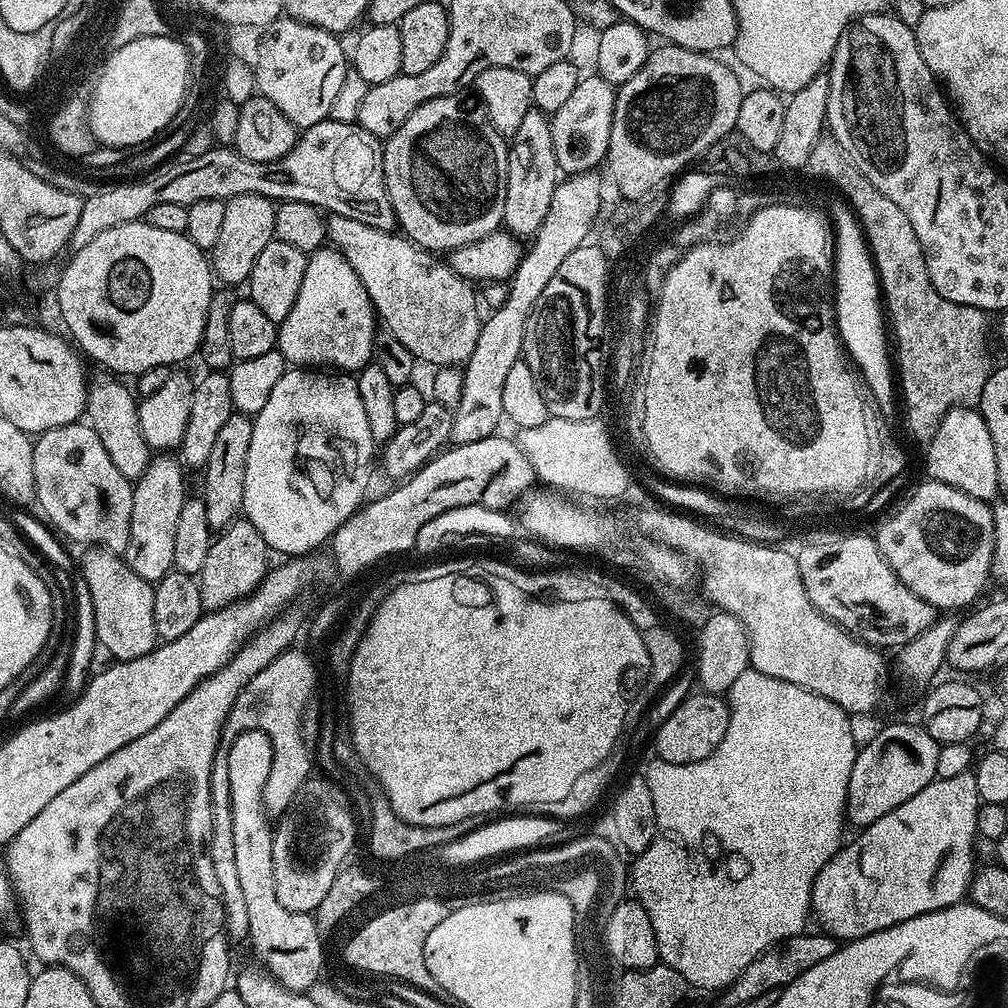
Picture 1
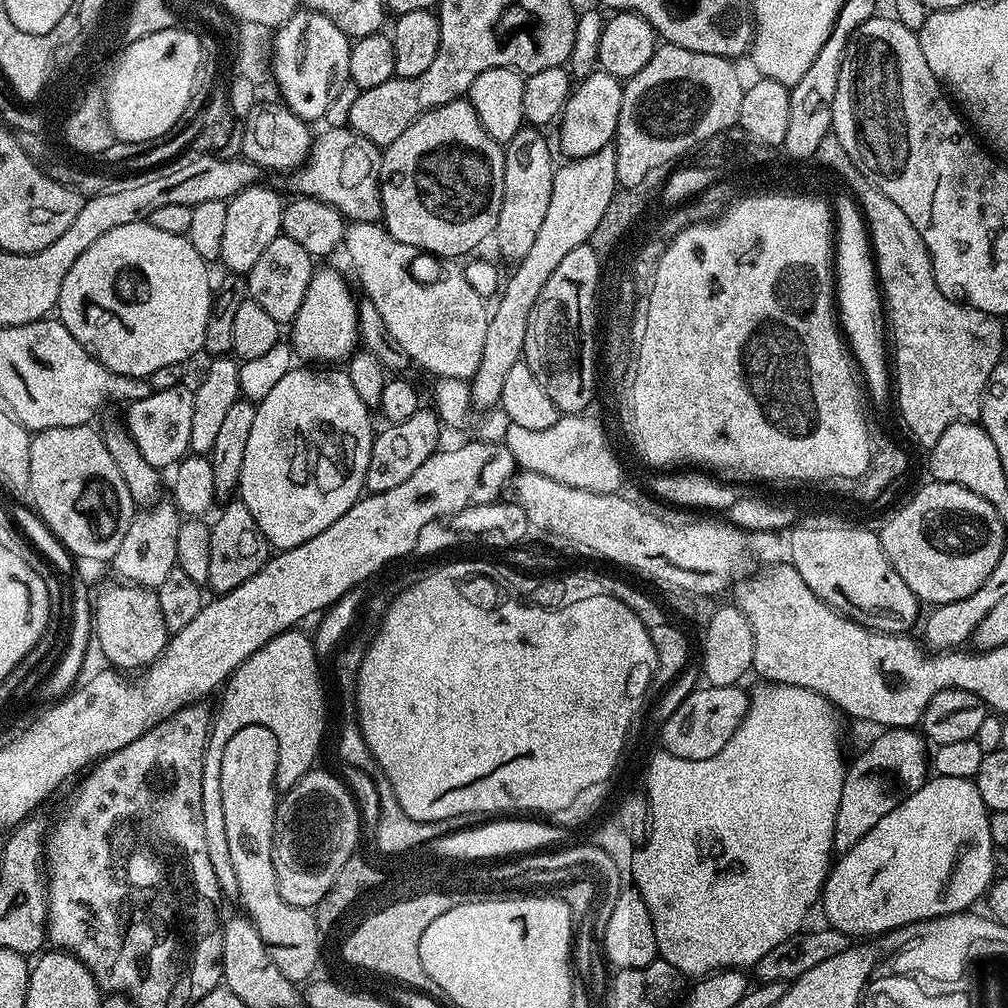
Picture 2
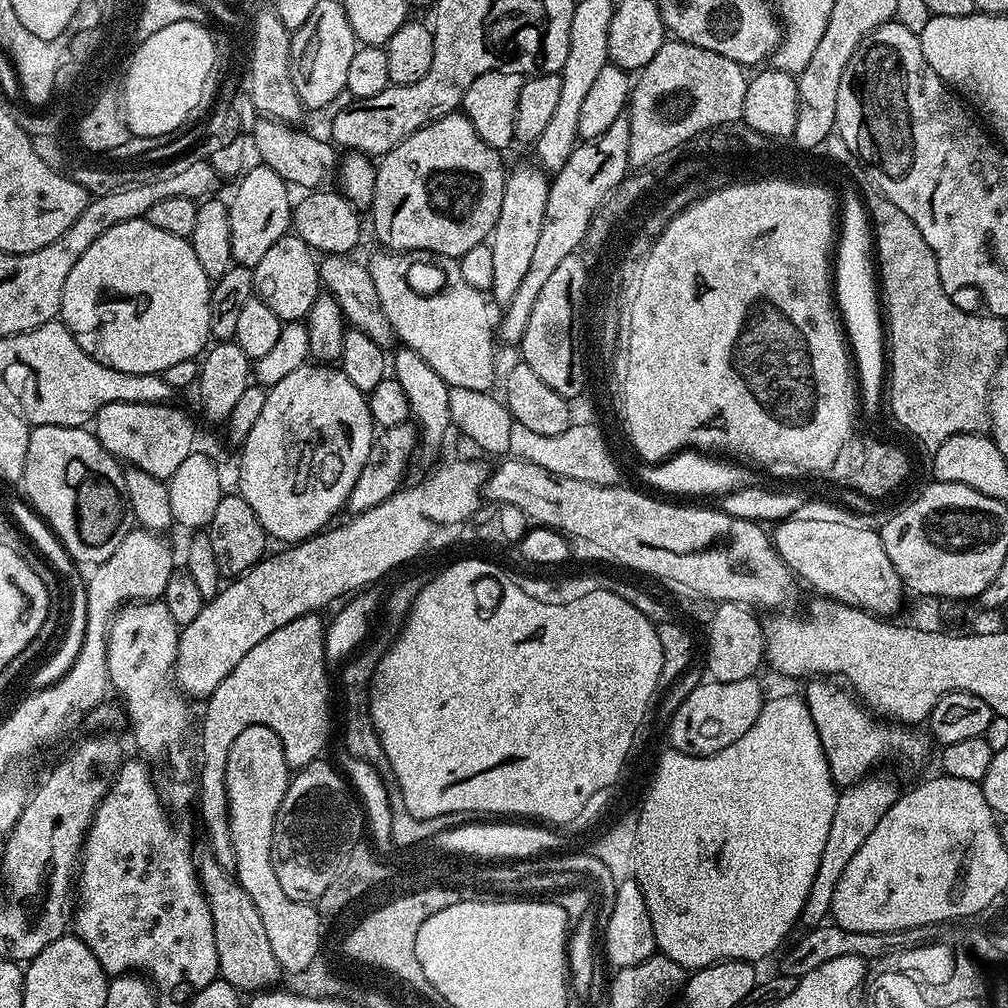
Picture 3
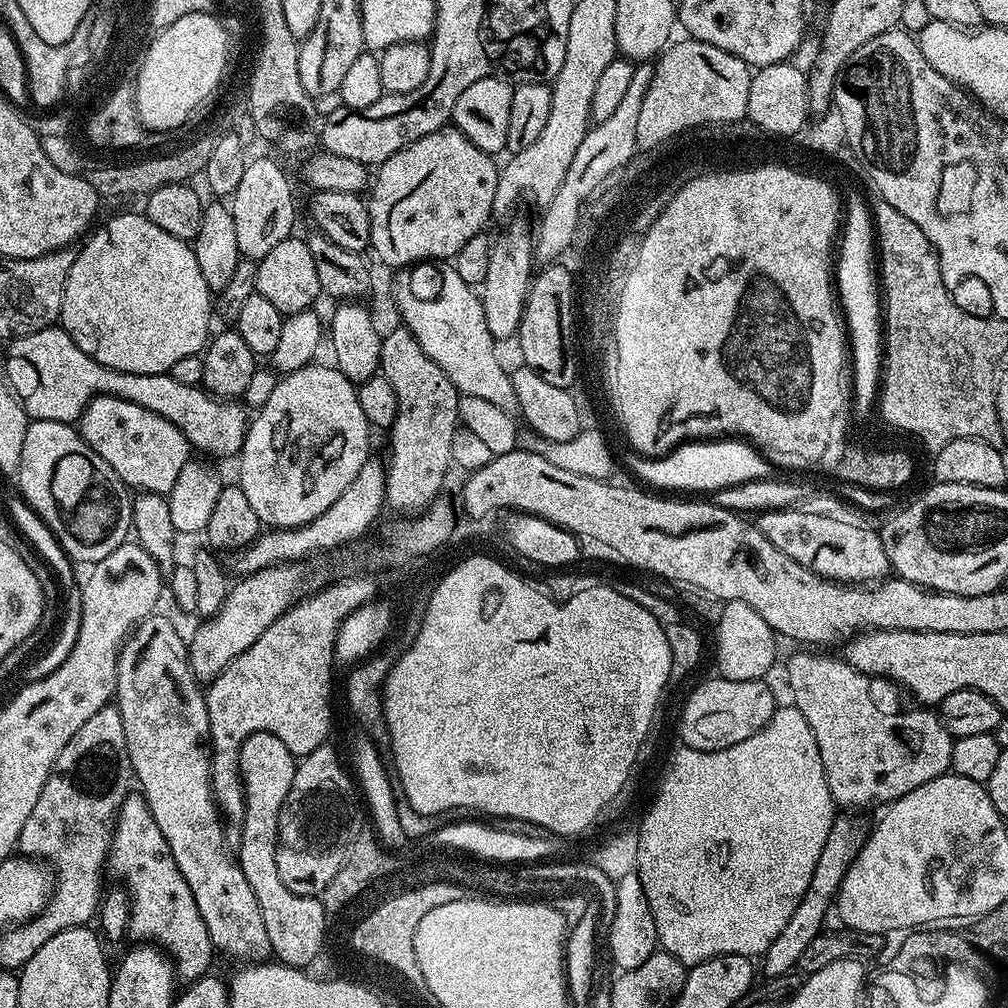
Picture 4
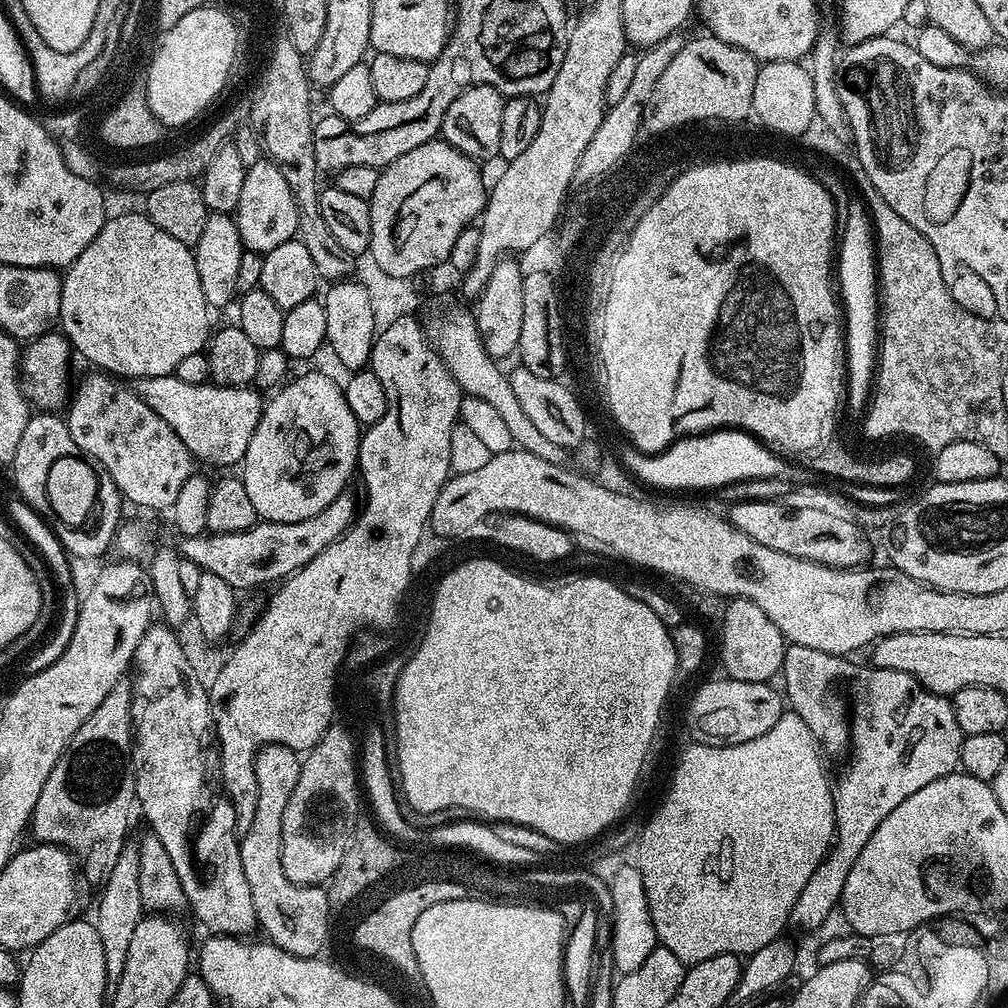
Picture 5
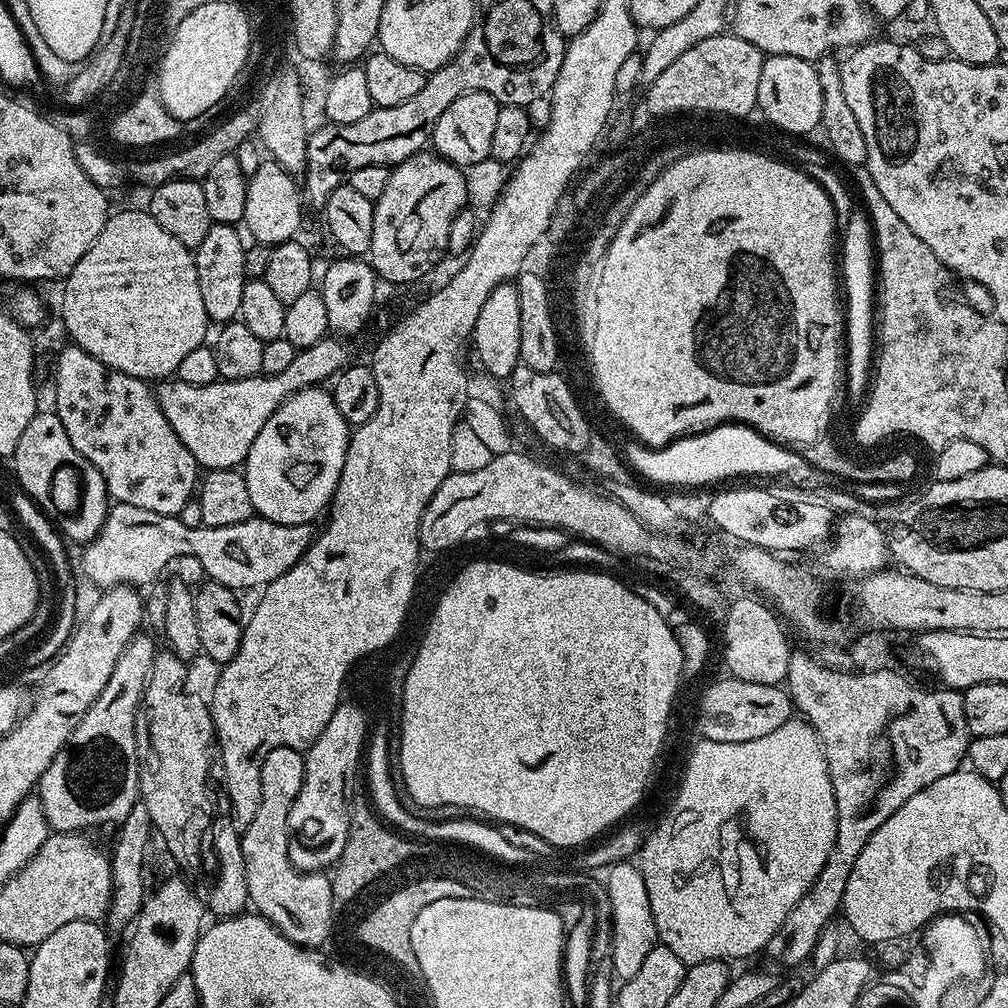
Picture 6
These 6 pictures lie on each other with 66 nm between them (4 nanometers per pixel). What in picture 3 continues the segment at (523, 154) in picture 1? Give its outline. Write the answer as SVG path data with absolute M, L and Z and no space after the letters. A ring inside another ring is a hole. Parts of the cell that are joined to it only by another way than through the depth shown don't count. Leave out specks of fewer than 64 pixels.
M532 162L520 164L513 172L511 169L505 175L502 210L498 210L498 222L490 237L494 254L494 282L490 296L500 306L507 306L510 298L514 298L515 291L522 284L522 278L526 278L526 270L530 270L530 261L538 238L542 235L542 222L546 218L549 183L545 171Z

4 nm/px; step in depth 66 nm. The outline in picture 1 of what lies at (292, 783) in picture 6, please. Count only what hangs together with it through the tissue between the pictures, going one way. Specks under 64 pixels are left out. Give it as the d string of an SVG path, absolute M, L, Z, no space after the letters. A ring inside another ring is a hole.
M246 730L234 738L228 751L228 785L232 807L232 837L234 838L234 863L242 894L246 897L246 915L250 918L247 943L259 963L287 988L304 988L316 976L320 963L319 945L316 943L314 916L306 912L286 910L274 894L274 835L270 817L264 811L262 790L270 775L270 762L274 762L274 746L262 730Z

